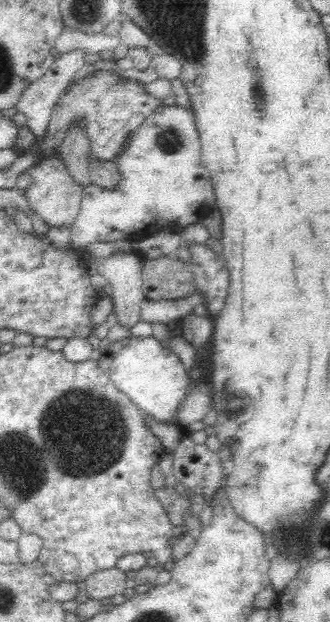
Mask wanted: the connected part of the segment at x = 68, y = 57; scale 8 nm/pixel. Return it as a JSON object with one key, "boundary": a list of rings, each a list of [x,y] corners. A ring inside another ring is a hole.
{"boundary":[[[75,48],[71,52],[65,52],[58,56],[58,59],[52,64],[52,67],[47,72],[38,78],[23,94],[20,96],[19,102],[16,104],[18,112],[23,112],[26,116],[26,125],[29,127],[29,131],[33,134],[36,144],[41,144],[41,140],[47,136],[48,124],[54,106],[60,97],[60,94],[65,91],[65,88],[69,86],[69,82],[73,80],[75,72],[80,68],[83,68],[87,64],[86,54],[84,50]]]}

